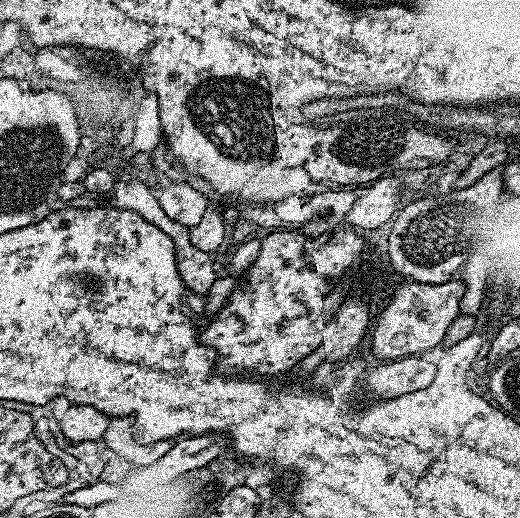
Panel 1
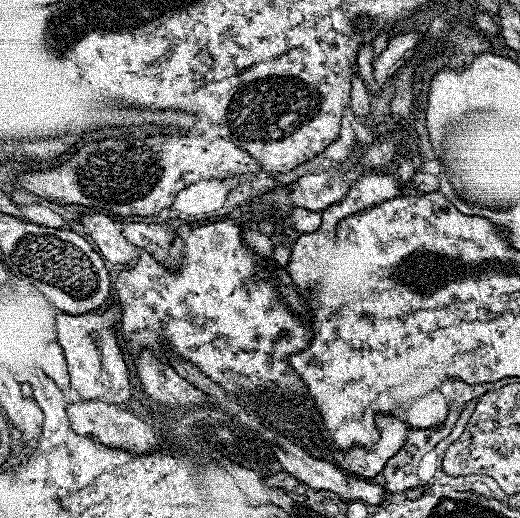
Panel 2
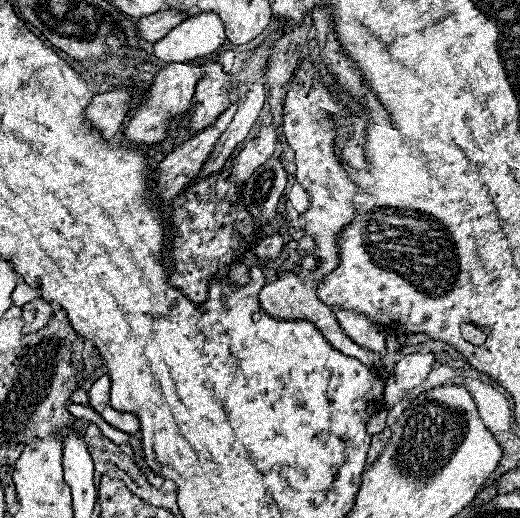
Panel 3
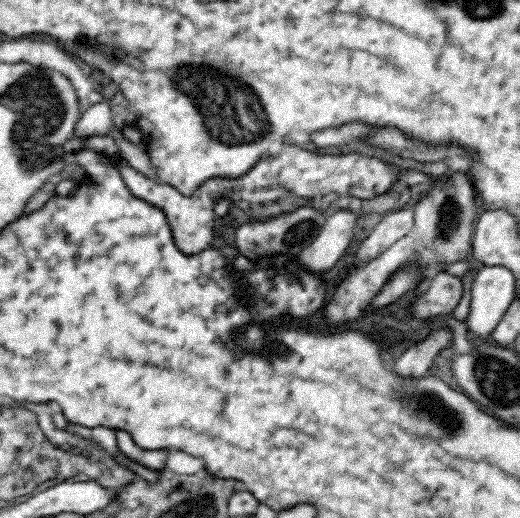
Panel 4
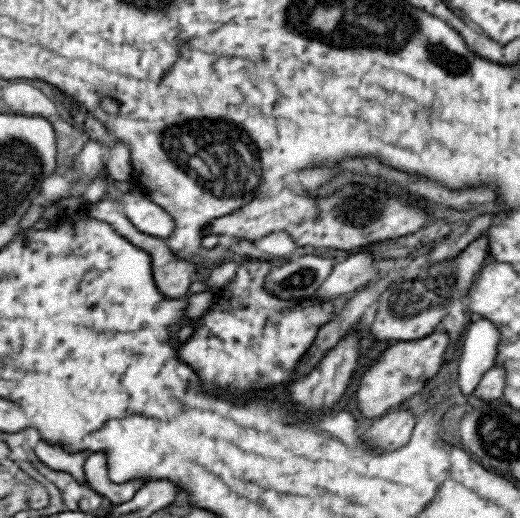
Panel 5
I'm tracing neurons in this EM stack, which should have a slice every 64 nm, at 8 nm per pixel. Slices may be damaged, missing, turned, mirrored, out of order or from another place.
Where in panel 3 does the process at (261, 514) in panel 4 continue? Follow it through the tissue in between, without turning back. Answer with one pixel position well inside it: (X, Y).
(23, 293)

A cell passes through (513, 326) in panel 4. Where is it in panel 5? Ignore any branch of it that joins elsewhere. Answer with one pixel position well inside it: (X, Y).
(492, 385)

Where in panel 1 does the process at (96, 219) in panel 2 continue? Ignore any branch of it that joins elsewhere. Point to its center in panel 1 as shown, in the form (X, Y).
(376, 208)

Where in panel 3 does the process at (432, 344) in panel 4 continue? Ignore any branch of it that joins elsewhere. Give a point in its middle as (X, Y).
(107, 109)

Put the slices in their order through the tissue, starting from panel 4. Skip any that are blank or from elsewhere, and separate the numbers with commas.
4, 3, 5, 1, 2

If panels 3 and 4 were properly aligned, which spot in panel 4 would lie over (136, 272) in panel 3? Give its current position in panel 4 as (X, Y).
(266, 393)

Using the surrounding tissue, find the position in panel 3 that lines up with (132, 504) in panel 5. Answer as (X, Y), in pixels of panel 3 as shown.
(87, 386)

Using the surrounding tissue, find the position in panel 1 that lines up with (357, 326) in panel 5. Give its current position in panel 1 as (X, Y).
(377, 264)

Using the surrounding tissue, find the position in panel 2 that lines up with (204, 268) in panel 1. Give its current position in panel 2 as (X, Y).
(298, 252)

